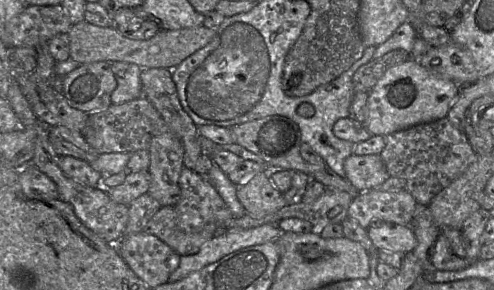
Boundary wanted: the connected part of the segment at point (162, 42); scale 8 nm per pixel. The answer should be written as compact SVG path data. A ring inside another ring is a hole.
M86 21L71 26L70 58L79 64L92 62L127 62L143 68L174 69L187 57L206 46L214 38L216 30L203 25L178 30L161 30L148 40L132 40L124 37L115 27L99 27Z

